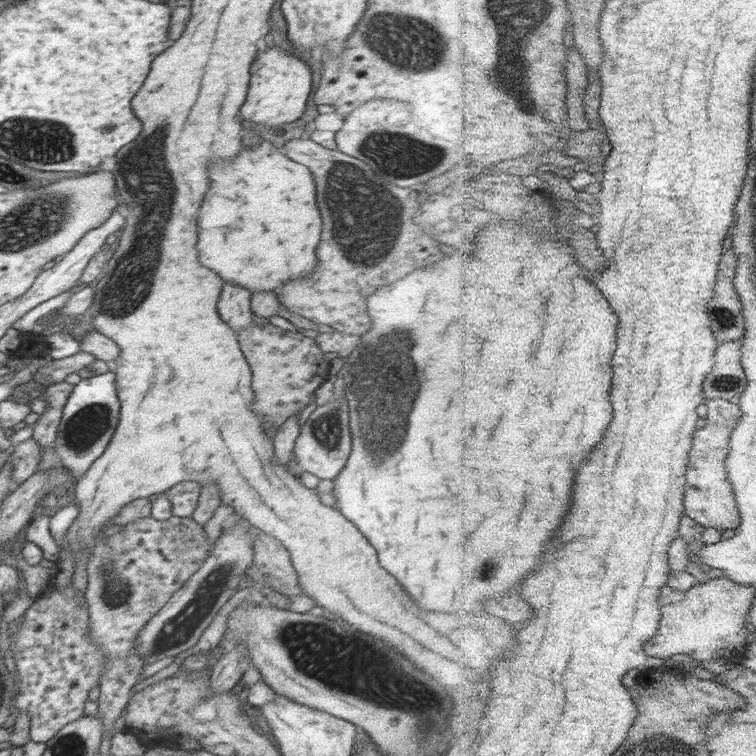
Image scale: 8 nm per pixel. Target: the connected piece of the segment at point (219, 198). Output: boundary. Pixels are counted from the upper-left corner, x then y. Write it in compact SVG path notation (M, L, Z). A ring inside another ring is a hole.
M262 142L254 148L242 150L240 156L236 156L232 162L212 164L210 180L210 190L198 216L200 262L204 262L204 266L216 272L224 282L232 282L224 284L218 310L220 318L239 334L254 323L250 292L274 290L288 280L296 280L310 274L316 266L316 246L320 244L322 234L322 218L316 206L316 186L310 170L280 154L272 146L272 142Z

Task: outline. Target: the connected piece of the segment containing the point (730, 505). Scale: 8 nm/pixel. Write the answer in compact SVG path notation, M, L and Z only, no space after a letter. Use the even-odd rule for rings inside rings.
M706 398L706 422L700 425L694 434L694 448L688 464L687 516L694 517L701 525L719 529L740 529L743 516L739 510L739 501L728 470L731 453L732 435L742 422L742 411L738 401L726 398Z

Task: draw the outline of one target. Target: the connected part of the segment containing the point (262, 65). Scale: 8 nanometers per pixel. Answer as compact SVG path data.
M280 48L260 51L250 69L249 89L240 109L240 119L255 122L263 128L282 126L298 120L306 110L308 96L312 92L312 73L302 59Z

